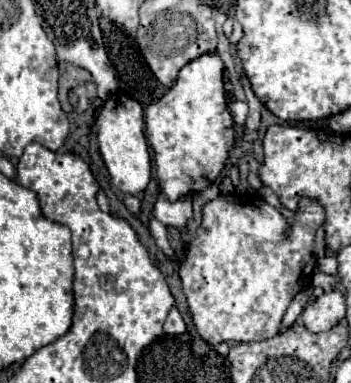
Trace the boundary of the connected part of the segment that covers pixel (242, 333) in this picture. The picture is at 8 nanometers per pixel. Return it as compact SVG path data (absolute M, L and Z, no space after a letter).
M240 193L218 195L202 207L202 223L196 237L188 243L186 259L180 265L182 289L188 299L188 307L200 337L216 347L224 341L264 341L278 335L282 329L282 317L292 299L310 281L316 259L312 255L312 243L316 229L324 223L324 211L316 201L302 199L294 223L288 231L286 219L268 203L244 203Z

